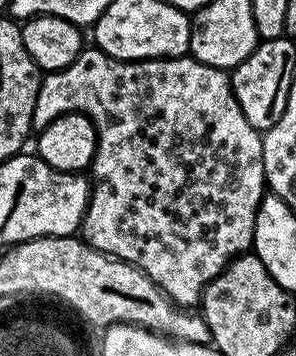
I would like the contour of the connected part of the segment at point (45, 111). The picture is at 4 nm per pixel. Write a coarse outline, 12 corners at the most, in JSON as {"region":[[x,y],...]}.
{"region":[[84,48],[82,240],[180,307],[252,248],[263,139],[194,55]]}

